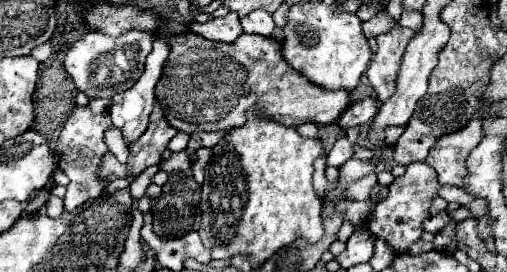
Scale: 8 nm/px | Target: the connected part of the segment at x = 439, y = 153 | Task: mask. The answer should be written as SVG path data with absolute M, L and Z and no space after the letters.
M473 118L463 130L443 136L427 156L427 164L437 172L437 180L449 186L461 186L467 166L465 160L483 138L483 118Z

